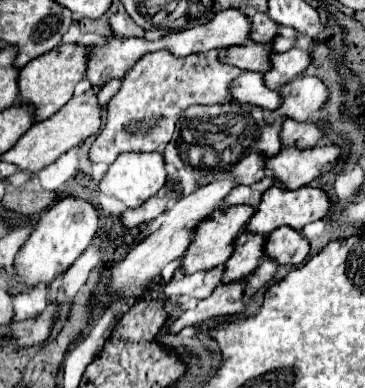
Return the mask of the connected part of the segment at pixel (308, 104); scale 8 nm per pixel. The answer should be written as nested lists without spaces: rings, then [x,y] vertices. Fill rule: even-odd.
[[[314,76],[294,78],[292,82],[280,86],[278,92],[282,96],[282,104],[274,110],[274,114],[296,122],[306,122],[308,116],[320,110],[328,98],[328,88]]]

